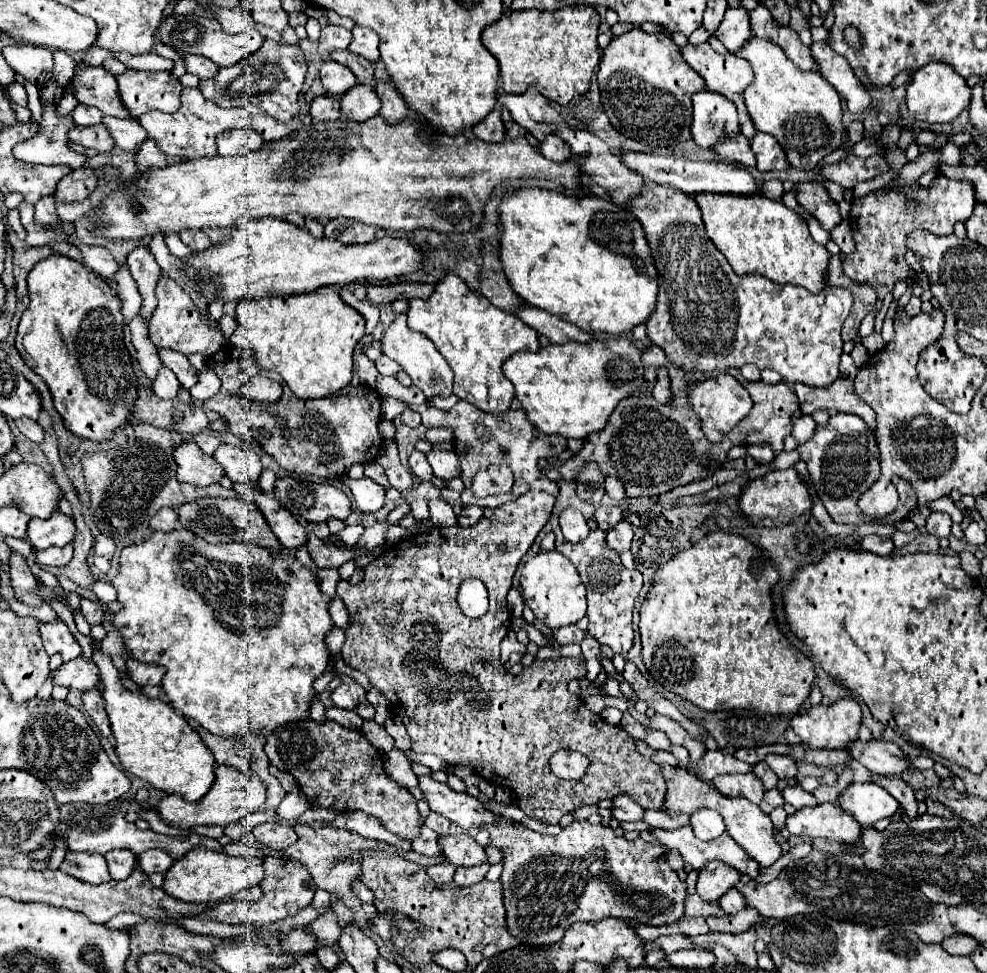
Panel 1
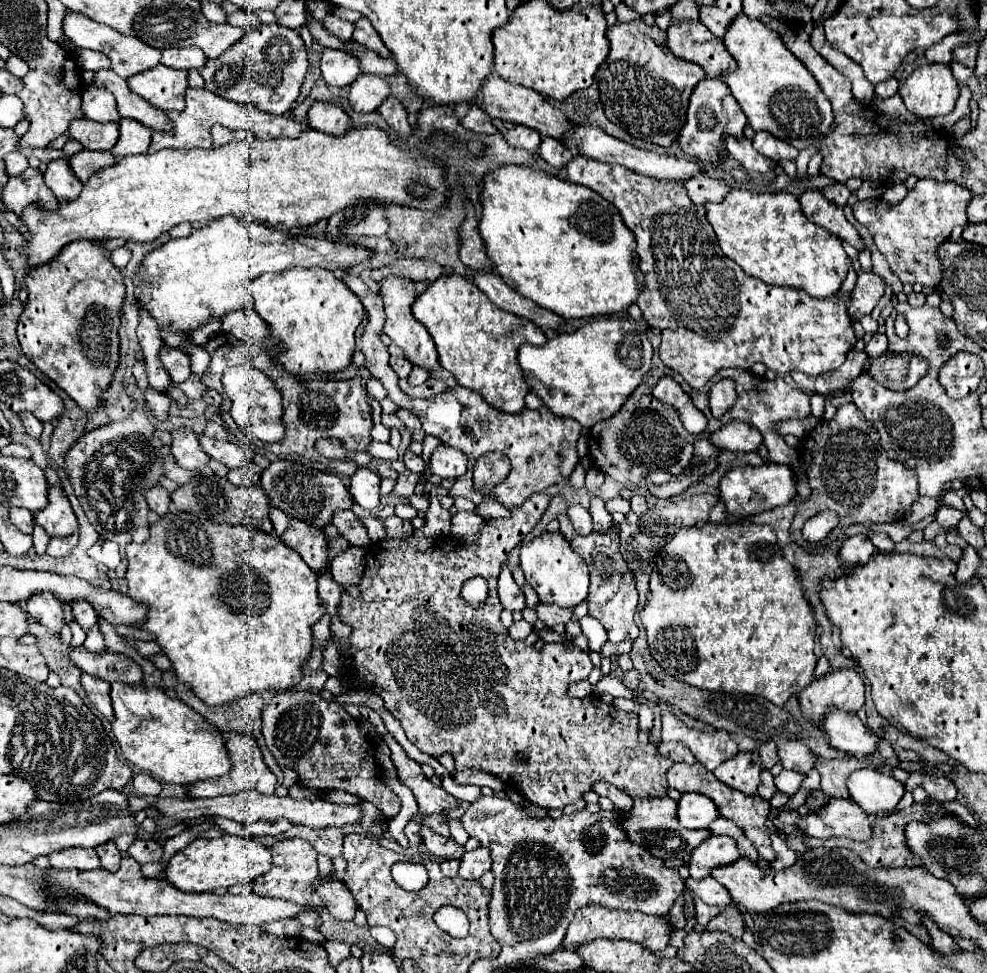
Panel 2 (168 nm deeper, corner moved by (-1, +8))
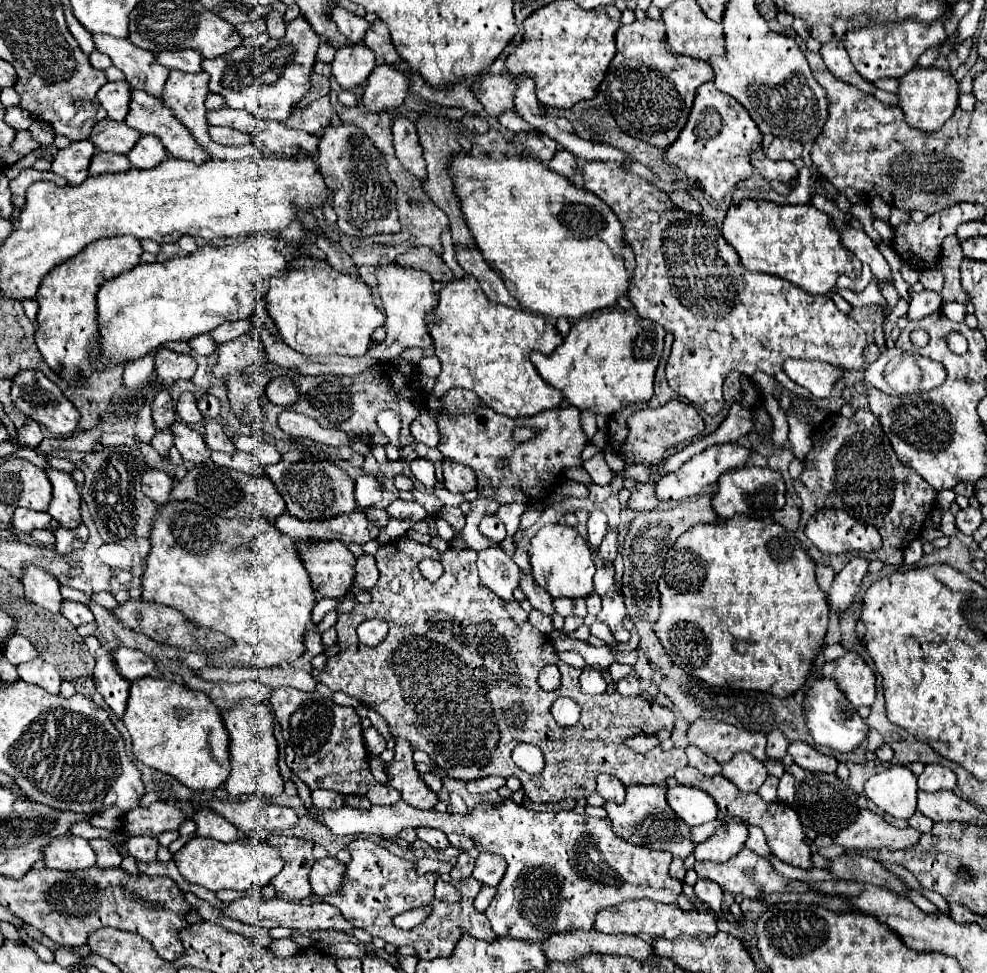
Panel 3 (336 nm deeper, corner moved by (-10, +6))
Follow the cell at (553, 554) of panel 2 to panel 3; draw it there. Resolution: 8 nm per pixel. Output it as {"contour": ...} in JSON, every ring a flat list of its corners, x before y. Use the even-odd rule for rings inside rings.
{"contour":[[555,523,541,527,529,545,531,555,531,569,535,575,535,581,549,591,551,597,589,597,593,593,593,575,595,575,595,563,591,549,587,541,577,533,575,527]]}

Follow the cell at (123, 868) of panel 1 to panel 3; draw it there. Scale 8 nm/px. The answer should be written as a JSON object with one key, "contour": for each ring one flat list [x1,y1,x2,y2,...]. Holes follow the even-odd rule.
{"contour":[[89,839,89,845,97,855,97,867,117,867,117,865,121,865,119,851,107,839]]}

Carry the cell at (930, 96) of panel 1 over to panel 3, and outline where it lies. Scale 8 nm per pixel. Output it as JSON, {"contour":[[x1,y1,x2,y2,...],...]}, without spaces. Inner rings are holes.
{"contour":[[913,67,909,73,899,77,897,97,907,125,913,125,913,129,919,129,925,133,933,133,933,131,939,131,943,123,951,117,951,113,957,109,959,83,953,79,949,71,941,71,935,67,929,67,929,69]]}

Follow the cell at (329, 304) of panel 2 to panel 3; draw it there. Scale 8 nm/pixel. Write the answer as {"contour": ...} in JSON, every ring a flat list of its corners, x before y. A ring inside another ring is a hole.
{"contour":[[297,257,285,277,269,279,267,309,283,341,307,357,361,357,371,345,371,333,385,323,383,311,373,301,371,287,361,277,339,273,327,259,313,257]]}

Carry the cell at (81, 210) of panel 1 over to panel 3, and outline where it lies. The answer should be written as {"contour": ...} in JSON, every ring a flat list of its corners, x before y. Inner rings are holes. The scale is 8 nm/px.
{"contour":[[89,139,71,143,67,149,61,149,51,165,51,171,65,177,69,185,79,185,87,179,87,169,91,157,95,155,95,145]]}

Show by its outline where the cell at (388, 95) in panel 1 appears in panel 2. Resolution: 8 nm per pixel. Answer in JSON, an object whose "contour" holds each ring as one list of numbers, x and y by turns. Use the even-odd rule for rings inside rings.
{"contour":[[388,97,388,99,380,105,378,111,380,111,382,117,386,119,386,123,398,131,400,137,408,137,408,135,410,135,410,125,408,125,408,119,406,119,408,113,406,113,404,105,402,105,396,97]]}

